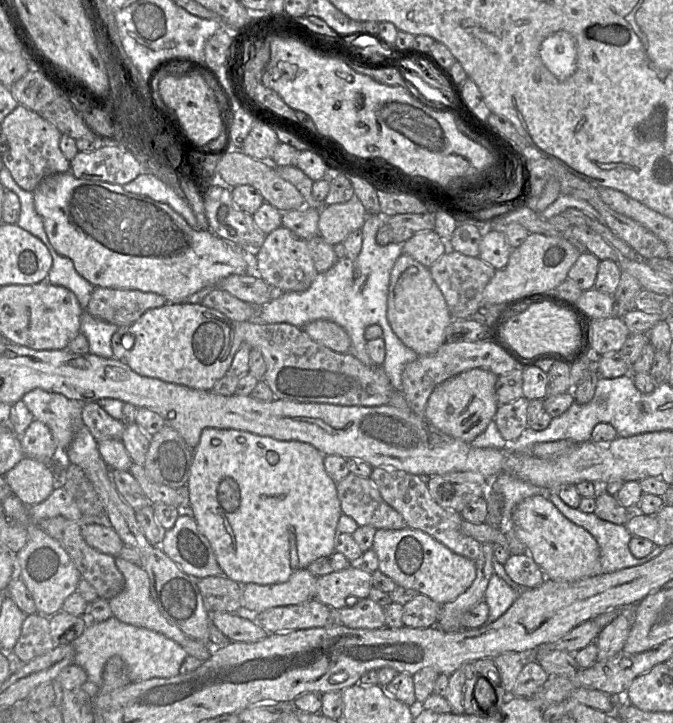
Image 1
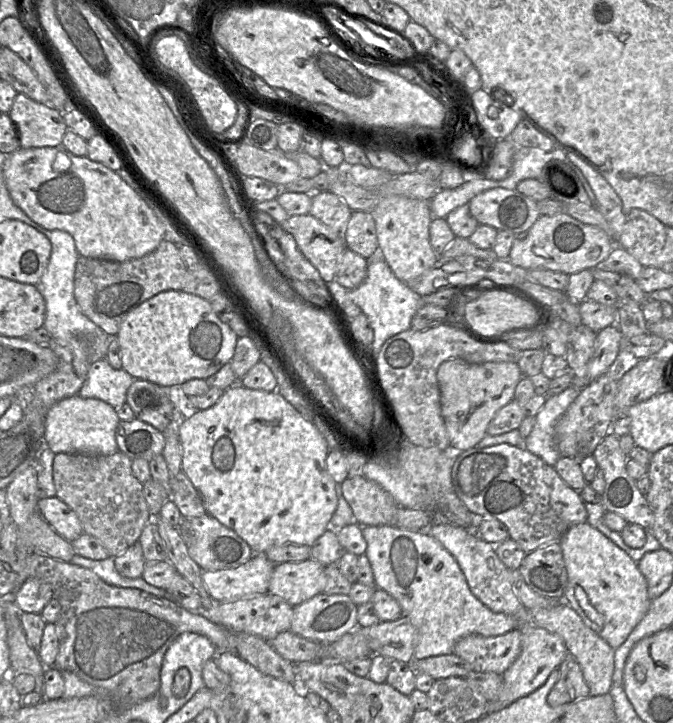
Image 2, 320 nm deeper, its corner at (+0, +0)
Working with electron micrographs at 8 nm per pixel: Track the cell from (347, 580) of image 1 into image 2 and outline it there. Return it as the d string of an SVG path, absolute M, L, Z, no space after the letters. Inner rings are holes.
M314 559L275 564L268 592L295 607L323 593L327 583L324 567Z

